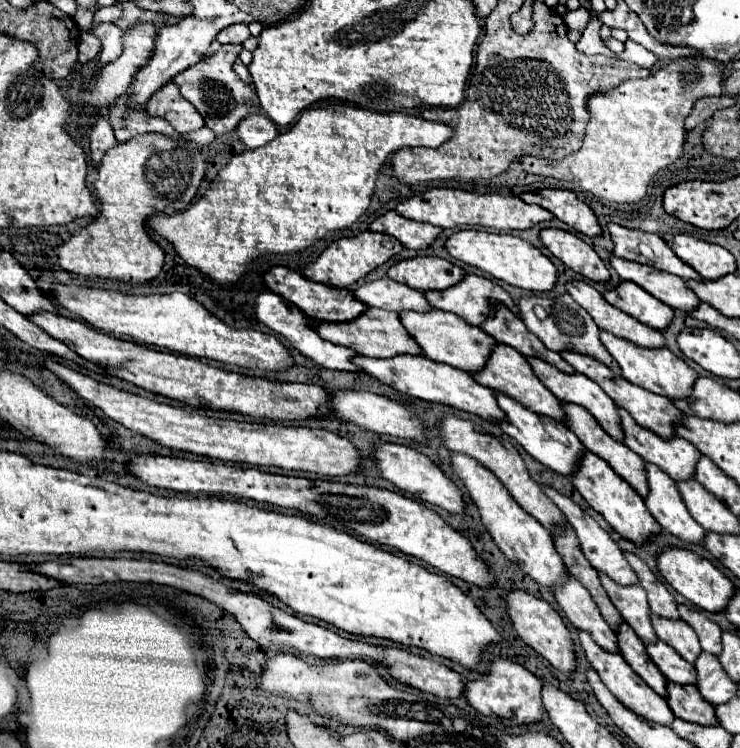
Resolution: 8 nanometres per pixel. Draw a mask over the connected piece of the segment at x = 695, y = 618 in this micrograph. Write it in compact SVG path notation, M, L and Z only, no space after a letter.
M679 605L679 615L685 623L689 623L695 629L703 651L713 655L721 653L721 629L717 623L709 621L701 611L689 609L687 605Z

